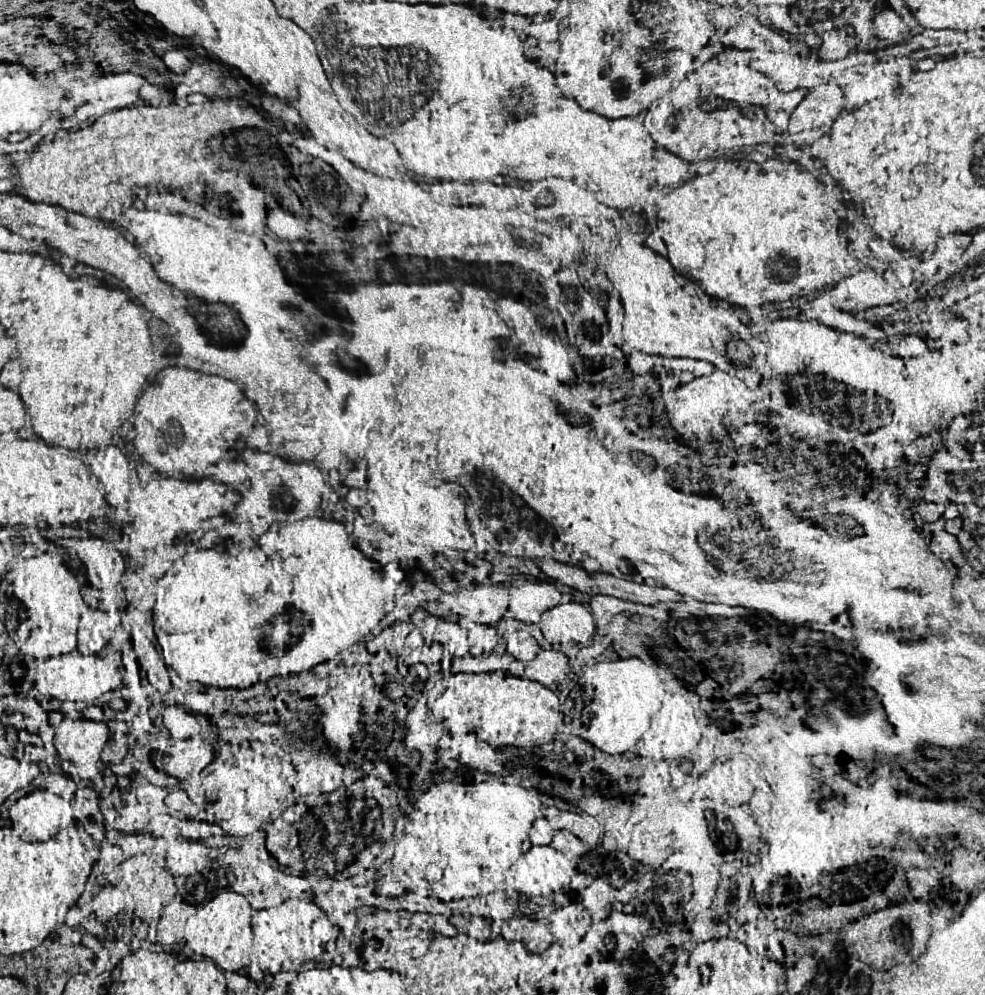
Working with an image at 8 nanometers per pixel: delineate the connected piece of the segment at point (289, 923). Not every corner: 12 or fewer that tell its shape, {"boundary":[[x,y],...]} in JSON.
{"boundary":[[306,898],[252,912],[252,964],[298,972],[328,944]]}

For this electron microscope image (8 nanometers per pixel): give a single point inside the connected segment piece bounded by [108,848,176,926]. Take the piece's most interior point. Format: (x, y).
(145, 877)

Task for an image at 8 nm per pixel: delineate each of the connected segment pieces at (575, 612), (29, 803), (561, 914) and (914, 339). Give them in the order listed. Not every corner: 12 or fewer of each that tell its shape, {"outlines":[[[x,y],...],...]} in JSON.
{"outlines":[[[576,602],[550,606],[538,626],[548,642],[588,646],[594,616]],[[36,790],[10,818],[26,842],[42,842],[70,824],[68,800]],[[582,906],[560,908],[550,920],[554,940],[576,946],[590,928]],[[904,336],[896,350],[898,356],[924,356],[928,340]]]}

